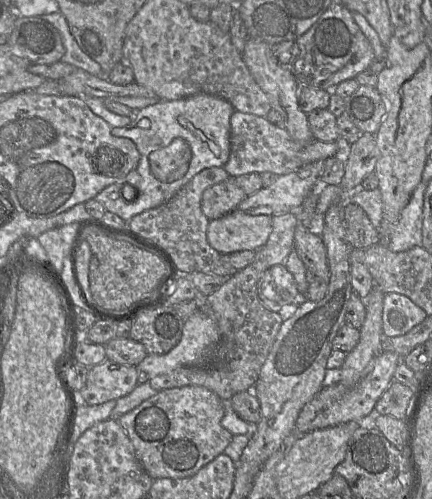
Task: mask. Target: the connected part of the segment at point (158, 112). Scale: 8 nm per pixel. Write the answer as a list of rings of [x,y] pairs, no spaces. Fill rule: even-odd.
[[[198,93],[179,100],[159,100],[140,109],[128,126],[111,128],[113,136],[128,138],[134,142],[140,154],[137,166],[126,175],[122,183],[107,186],[94,199],[101,203],[106,211],[128,222],[134,216],[170,200],[203,169],[223,167],[230,154],[230,118],[234,111],[230,102],[207,93]],[[143,117],[150,121],[149,128],[138,127],[137,121]]]

